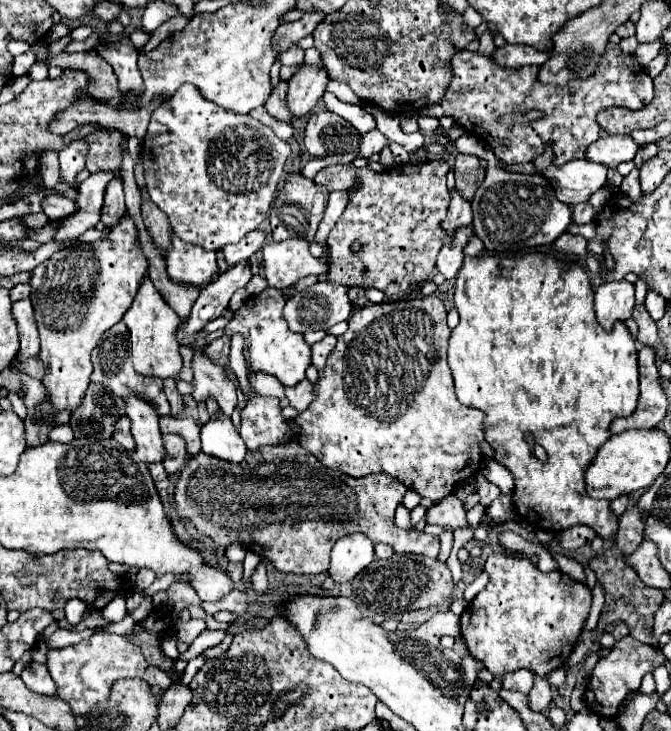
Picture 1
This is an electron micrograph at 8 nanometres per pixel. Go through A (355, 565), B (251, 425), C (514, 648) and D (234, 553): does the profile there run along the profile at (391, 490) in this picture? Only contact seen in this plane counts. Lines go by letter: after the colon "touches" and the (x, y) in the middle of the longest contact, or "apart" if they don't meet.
A: touches (340, 537)
B: touches (267, 444)
C: apart
D: touches (239, 541)

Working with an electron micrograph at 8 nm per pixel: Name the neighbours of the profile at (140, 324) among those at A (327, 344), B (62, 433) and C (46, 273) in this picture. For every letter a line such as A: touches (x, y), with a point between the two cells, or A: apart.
A: apart
B: apart
C: touches (134, 297)

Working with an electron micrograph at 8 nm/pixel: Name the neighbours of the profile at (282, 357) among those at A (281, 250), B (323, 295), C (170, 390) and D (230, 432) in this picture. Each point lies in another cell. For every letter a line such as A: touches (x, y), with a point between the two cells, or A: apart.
A: touches (275, 288)
B: touches (286, 320)
C: apart
D: apart

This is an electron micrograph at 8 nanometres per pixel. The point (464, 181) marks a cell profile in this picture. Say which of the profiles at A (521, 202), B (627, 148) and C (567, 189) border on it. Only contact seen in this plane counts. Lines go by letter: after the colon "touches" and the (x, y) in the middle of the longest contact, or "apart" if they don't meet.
A: touches (478, 185)
B: apart
C: apart

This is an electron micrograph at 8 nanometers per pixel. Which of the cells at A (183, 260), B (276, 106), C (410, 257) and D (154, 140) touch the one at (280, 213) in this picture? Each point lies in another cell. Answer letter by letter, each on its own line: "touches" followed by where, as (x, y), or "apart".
A: apart
B: apart
C: touches (322, 184)
D: touches (270, 205)

